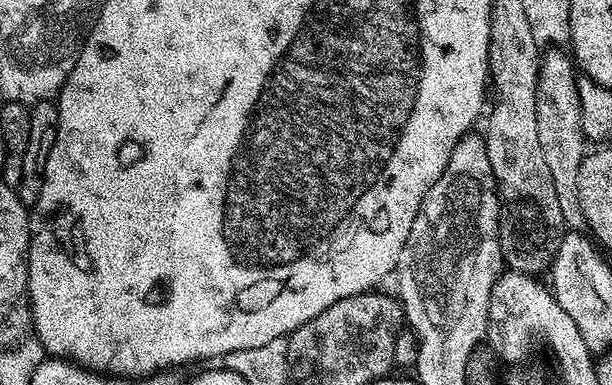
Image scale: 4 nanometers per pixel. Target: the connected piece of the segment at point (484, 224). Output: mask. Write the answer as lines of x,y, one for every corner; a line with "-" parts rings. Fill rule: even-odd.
471,133
455,145
442,175
426,191
419,204
418,214
410,225
406,243
400,246
399,263
394,275
399,279
396,293
401,309
403,312
408,309
408,297
399,297
404,294
404,289
408,289
408,285
420,285
416,293
420,293
424,301
440,301
440,297
444,297
444,305
456,305
456,309
484,309
484,320
488,322
490,291
504,268
500,243
500,196
484,138

